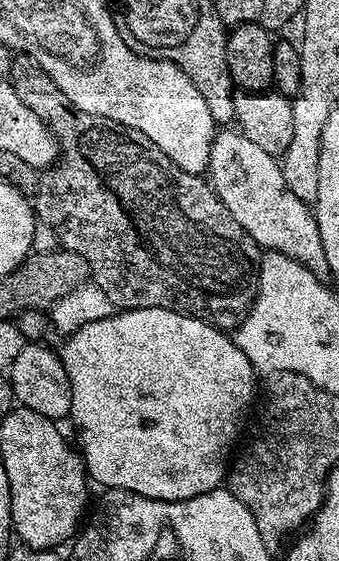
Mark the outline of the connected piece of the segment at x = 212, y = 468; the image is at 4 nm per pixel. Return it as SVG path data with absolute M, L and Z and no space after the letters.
M129 308L117 311L104 320L95 320L82 326L77 332L71 333L58 355L64 364L64 369L72 391L72 411L70 421L80 435L79 451L82 453L85 469L93 481L104 484L105 489L121 488L151 500L189 500L198 494L206 494L221 487L226 480L226 460L224 452L232 448L236 435L240 432L240 423L252 404L252 395L256 392L258 373L253 368L250 358L242 354L235 339L227 331L221 330L200 320L197 316L187 316L174 310L161 308Z

